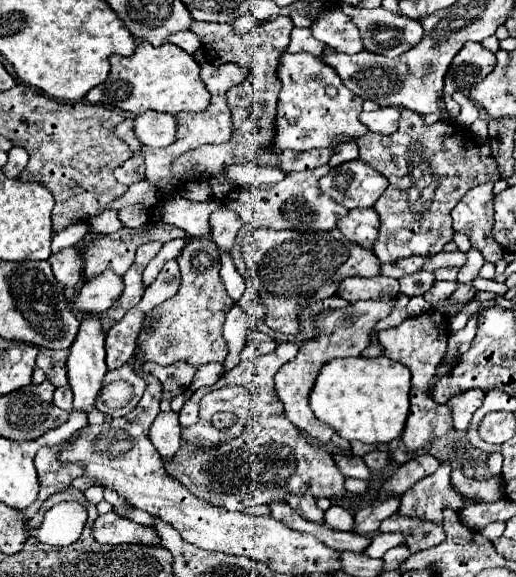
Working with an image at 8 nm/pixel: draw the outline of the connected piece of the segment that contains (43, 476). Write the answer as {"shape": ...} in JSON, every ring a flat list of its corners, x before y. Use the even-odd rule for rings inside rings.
{"shape":[[57,446,55,448,41,448,35,456,35,468,39,474,39,498,25,510,33,514,41,508,41,504,53,496,55,492,65,490,77,476,83,474,81,466,61,466,57,460]]}

